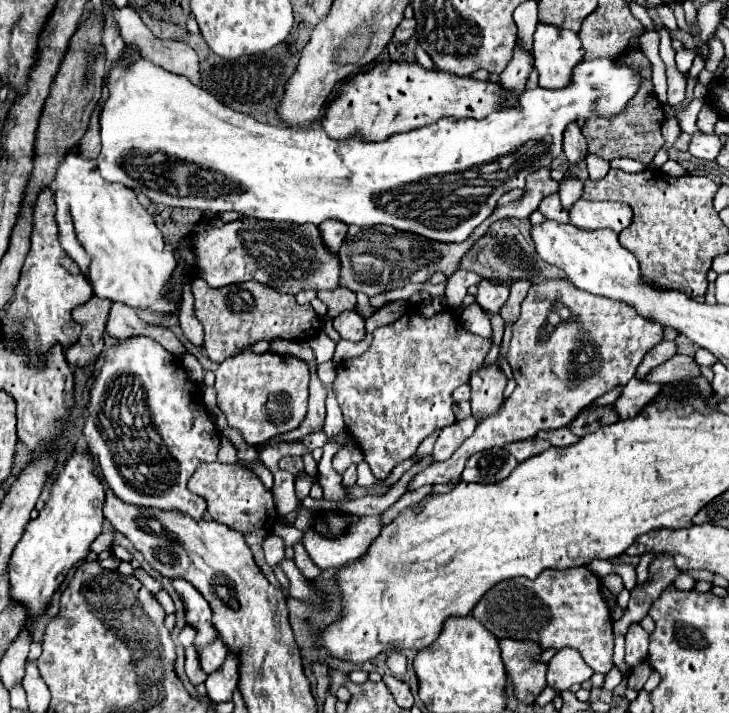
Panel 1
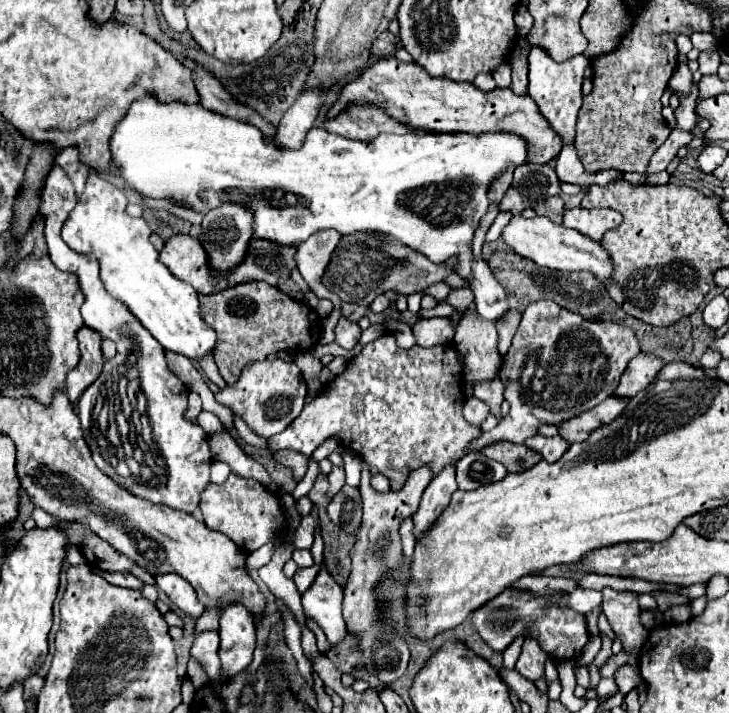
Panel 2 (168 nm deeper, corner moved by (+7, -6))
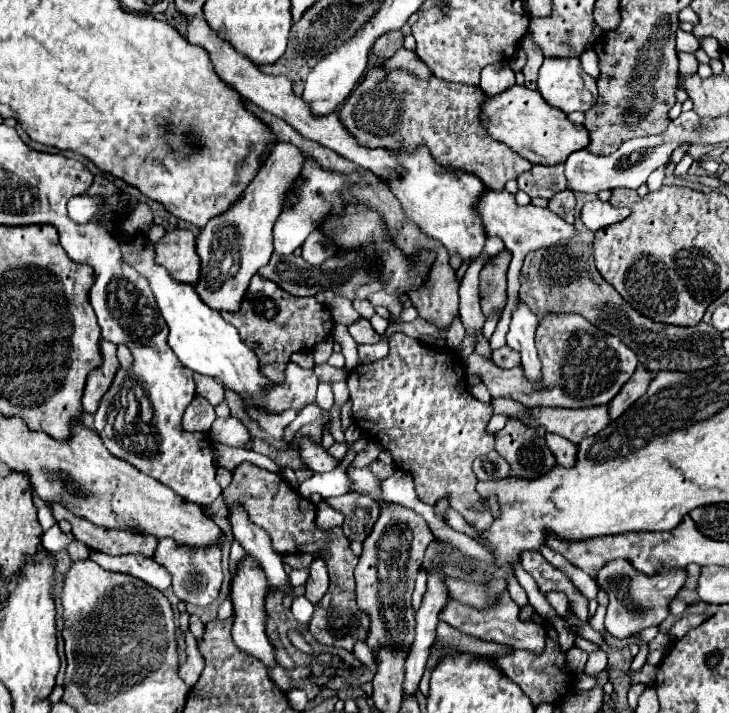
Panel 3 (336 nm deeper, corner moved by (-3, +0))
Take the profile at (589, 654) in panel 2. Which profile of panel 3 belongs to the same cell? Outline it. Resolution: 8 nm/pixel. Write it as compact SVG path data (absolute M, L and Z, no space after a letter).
M599 647L589 654L584 672L590 676L595 676L607 667L608 658L606 653Z

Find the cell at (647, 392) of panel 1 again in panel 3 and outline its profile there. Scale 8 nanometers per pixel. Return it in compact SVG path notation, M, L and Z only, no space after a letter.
M608 406L602 408L534 408L532 416L524 420L528 426L544 426L548 432L564 436L566 440L580 444L584 438L594 436L610 424Z

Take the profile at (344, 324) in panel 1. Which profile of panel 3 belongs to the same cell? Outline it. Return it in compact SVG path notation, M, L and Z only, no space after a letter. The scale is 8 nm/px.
M358 318L354 324L350 324L348 332L358 344L376 344L376 342L380 342L380 334L374 332L374 328L370 326L370 322L366 318Z

